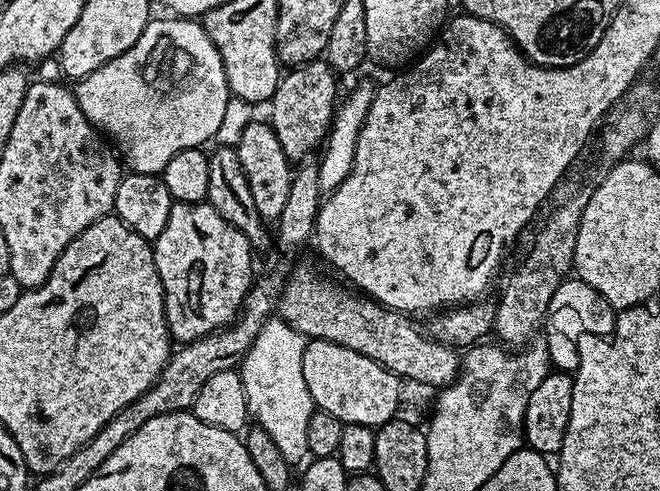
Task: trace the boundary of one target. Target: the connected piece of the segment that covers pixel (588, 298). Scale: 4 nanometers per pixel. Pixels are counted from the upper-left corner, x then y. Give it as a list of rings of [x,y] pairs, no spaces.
[[[579,278],[564,279],[550,300],[546,317],[546,343],[551,367],[569,374],[575,373],[578,366],[576,341],[583,335],[611,337],[616,331],[617,319],[617,309],[612,308],[610,302],[606,302],[606,298],[602,298],[602,294],[594,290],[594,286]]]

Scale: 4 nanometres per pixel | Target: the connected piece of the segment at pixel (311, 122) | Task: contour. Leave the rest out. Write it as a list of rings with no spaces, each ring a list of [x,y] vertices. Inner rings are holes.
[[[322,58],[289,67],[283,73],[270,101],[270,123],[278,142],[282,142],[288,161],[295,162],[303,156],[313,155],[325,143],[338,104],[336,80],[337,73]]]

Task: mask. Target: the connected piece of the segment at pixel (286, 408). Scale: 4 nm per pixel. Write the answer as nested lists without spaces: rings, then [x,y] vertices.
[[[273,318],[264,323],[262,330],[258,330],[258,338],[254,338],[250,350],[238,365],[242,386],[246,390],[249,417],[254,421],[255,427],[261,428],[270,438],[270,442],[278,446],[278,454],[282,454],[282,458],[286,458],[286,462],[293,466],[299,465],[299,460],[307,461],[310,456],[306,442],[306,426],[310,424],[314,405],[310,390],[306,390],[306,377],[302,374],[305,343],[306,338],[301,332],[294,330],[285,320]]]

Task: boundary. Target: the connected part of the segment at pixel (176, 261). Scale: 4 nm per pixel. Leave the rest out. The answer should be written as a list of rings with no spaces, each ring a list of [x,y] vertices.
[[[176,202],[170,210],[170,218],[166,218],[166,230],[162,230],[162,234],[158,234],[158,238],[154,241],[154,251],[158,278],[164,291],[168,335],[173,341],[188,344],[199,336],[208,336],[231,325],[240,307],[244,305],[244,298],[254,279],[254,271],[252,272],[254,249],[246,234],[242,234],[242,230],[226,222],[226,218],[222,218],[222,214],[218,214],[218,210],[214,210],[207,202],[199,204]]]

